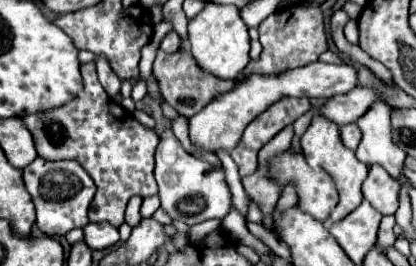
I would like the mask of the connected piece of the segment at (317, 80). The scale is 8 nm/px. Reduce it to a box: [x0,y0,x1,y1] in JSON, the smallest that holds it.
[188,61,358,153]

